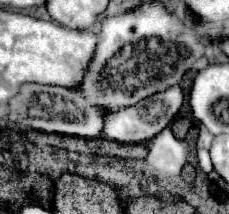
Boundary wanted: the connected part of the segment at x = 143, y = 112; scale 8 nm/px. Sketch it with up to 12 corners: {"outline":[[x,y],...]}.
{"outline":[[182,88],[104,112],[104,136],[122,144],[154,138],[184,104]]}

